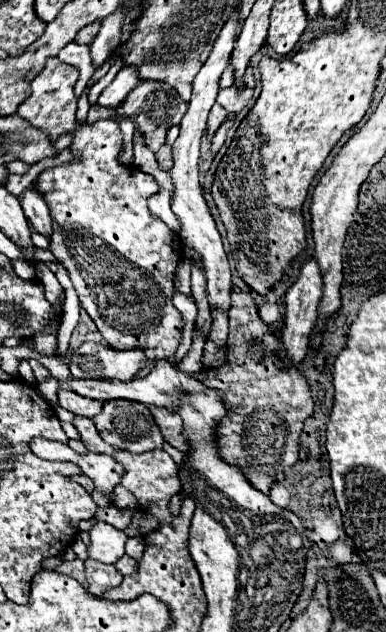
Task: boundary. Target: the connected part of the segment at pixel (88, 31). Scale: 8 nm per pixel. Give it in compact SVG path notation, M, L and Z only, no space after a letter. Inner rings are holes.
M94 21L94 23L86 25L82 31L78 31L78 35L76 35L74 41L80 43L80 45L90 45L90 43L94 41L98 29L100 29L100 23L102 23L102 21Z

